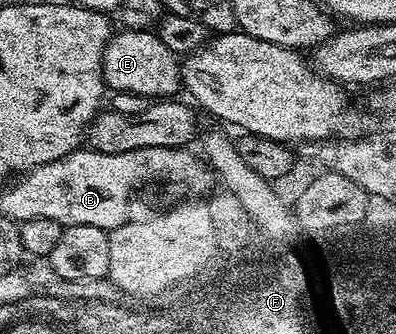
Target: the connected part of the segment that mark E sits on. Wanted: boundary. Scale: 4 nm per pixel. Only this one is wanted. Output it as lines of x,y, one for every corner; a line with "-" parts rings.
118,30
113,33
104,50
102,80
111,93
127,92
151,98
170,98
177,88
183,87
182,65
164,42
153,31
127,32

